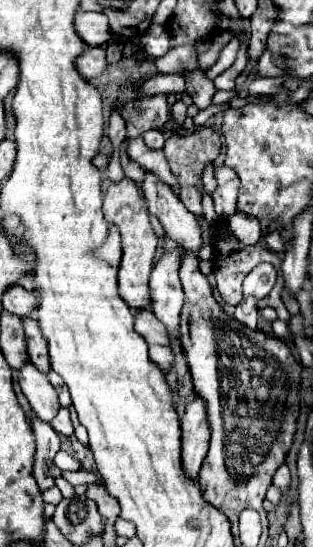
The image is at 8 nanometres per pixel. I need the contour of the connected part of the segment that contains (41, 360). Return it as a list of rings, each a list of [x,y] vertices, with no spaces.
[[[23,319],[23,327],[27,333],[27,351],[31,363],[41,371],[47,373],[51,369],[51,363],[47,359],[47,339],[43,339],[39,331],[39,323],[35,319]]]

